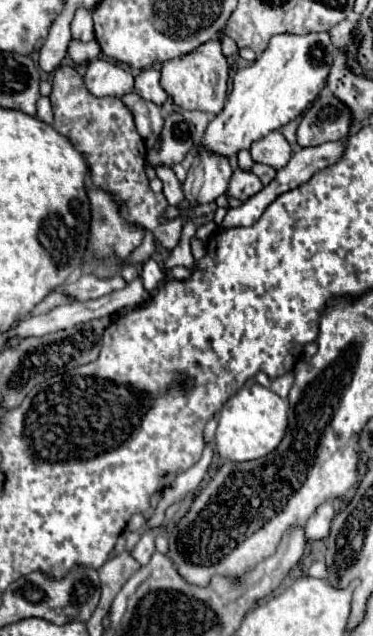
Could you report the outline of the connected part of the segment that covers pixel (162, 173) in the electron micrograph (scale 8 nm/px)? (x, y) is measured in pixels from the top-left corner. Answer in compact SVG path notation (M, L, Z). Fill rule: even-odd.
M157 167L157 177L163 181L163 195L167 197L171 207L179 207L179 203L185 199L183 197L183 189L181 189L181 181L175 177L171 167Z

